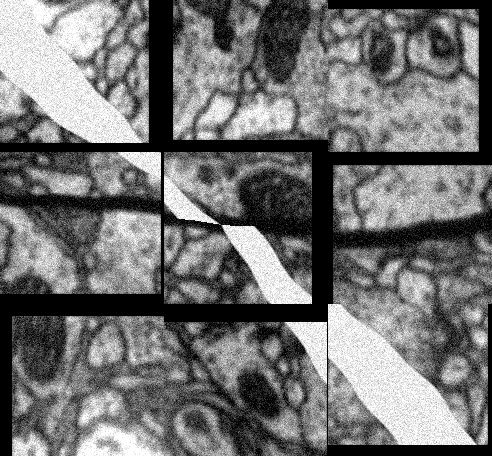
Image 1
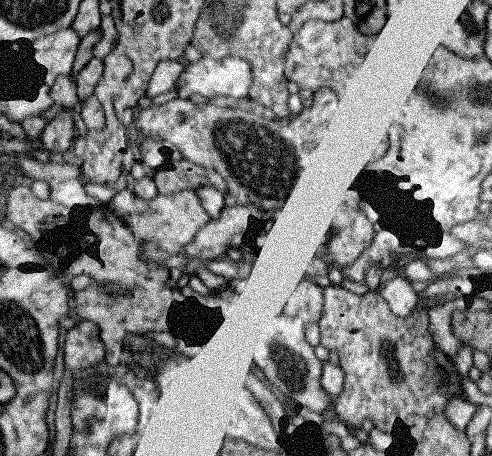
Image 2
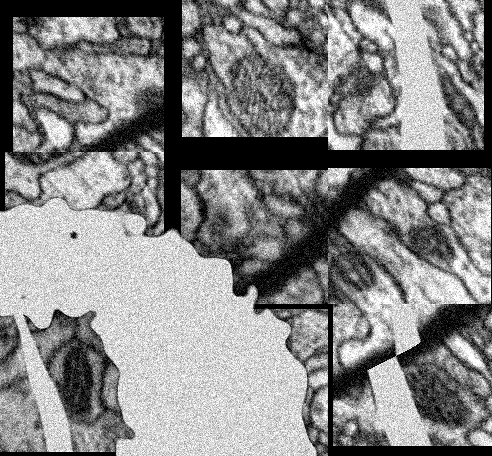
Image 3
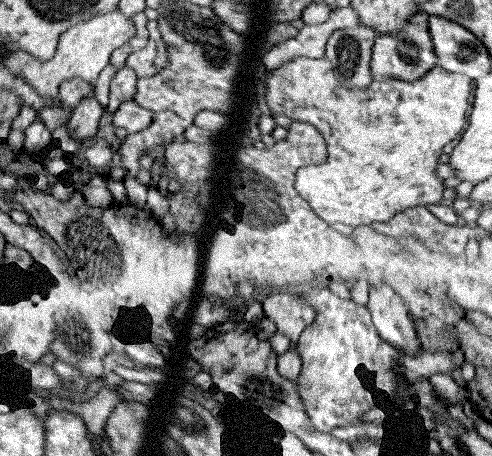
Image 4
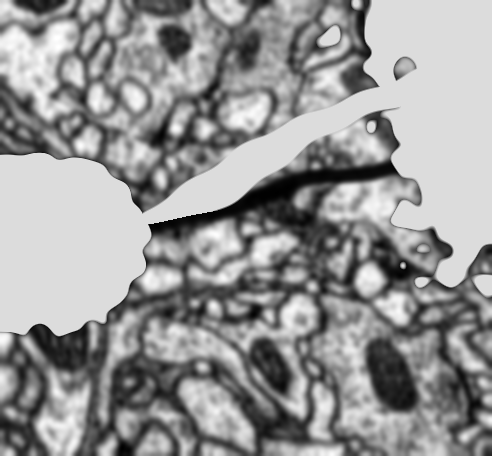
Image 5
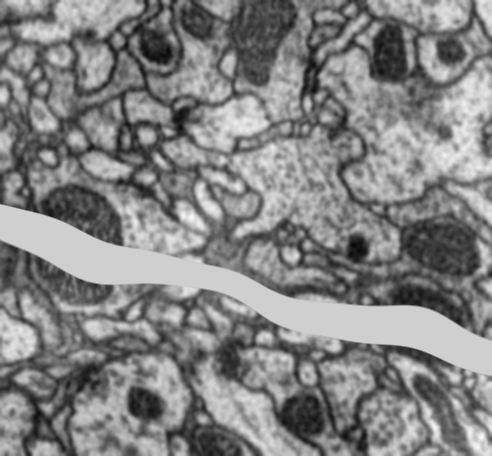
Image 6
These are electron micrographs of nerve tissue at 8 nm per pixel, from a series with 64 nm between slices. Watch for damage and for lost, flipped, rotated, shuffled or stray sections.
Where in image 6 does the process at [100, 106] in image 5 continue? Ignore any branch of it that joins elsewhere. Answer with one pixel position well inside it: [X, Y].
[140, 107]

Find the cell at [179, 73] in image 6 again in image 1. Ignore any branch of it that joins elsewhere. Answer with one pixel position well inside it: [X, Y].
[218, 39]

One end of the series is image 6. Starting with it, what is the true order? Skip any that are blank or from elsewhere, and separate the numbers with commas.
6, 3, 4, 1, 2, 5

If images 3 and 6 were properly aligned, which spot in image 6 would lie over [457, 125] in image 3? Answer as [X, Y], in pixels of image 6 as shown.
[452, 451]

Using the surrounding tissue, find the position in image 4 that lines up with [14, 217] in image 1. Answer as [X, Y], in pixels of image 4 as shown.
[41, 250]

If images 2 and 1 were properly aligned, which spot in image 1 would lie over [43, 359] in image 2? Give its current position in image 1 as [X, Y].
[60, 368]

